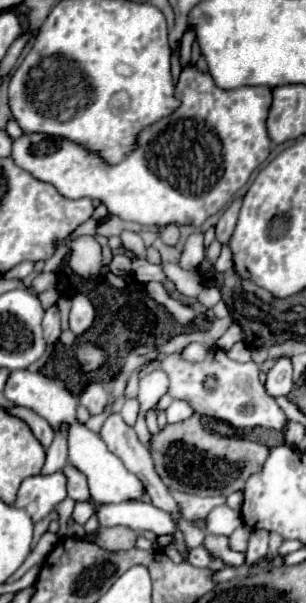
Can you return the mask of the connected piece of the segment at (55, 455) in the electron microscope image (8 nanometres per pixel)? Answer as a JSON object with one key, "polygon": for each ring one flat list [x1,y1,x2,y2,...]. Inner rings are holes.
{"polygon":[[60,426,60,430,56,430,52,446,46,450,46,464,42,468,42,474,62,470,66,460,68,460,68,426]]}

